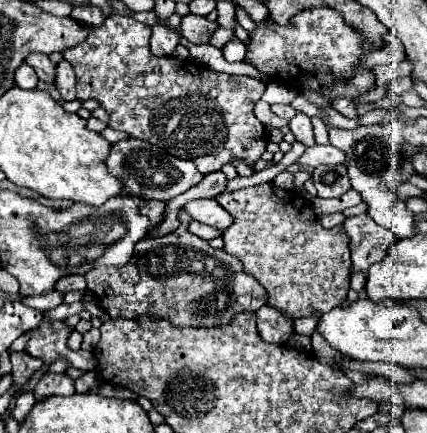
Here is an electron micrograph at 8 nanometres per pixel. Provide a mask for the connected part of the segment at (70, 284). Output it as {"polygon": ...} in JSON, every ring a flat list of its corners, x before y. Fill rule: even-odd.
{"polygon":[[66,275,62,279,58,279,58,283,54,285,56,291,62,291,62,293,68,293,68,291,74,291,74,289,86,289,86,279,82,275]]}

